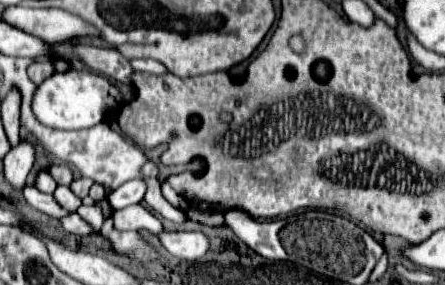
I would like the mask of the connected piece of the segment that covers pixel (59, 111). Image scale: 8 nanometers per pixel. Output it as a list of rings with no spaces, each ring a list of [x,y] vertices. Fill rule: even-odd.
[[[73,69],[69,73],[53,73],[37,87],[33,95],[33,113],[39,123],[53,129],[87,129],[113,117],[121,103],[121,93],[109,79],[93,71]]]

